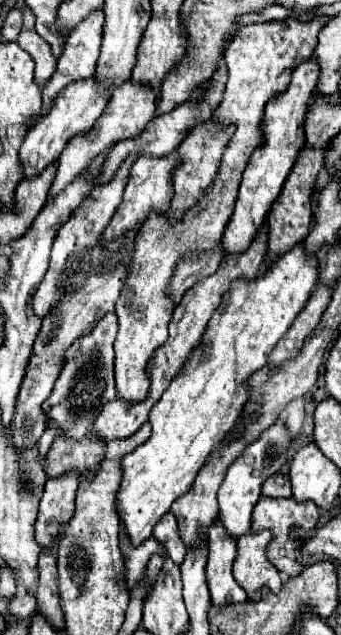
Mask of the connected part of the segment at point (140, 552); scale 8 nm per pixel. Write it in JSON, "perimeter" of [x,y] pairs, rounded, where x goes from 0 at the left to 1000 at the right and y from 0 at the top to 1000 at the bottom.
{"perimeter":[[[355,827],[355,839],[349,839],[349,861],[367,880],[367,909],[372,909],[372,921],[396,924],[419,906],[425,906],[425,890],[437,883],[437,877],[449,871],[478,871],[478,861],[466,858],[466,852],[455,846],[437,846],[425,855],[413,855],[413,861],[390,861],[367,843],[367,833]]]}

